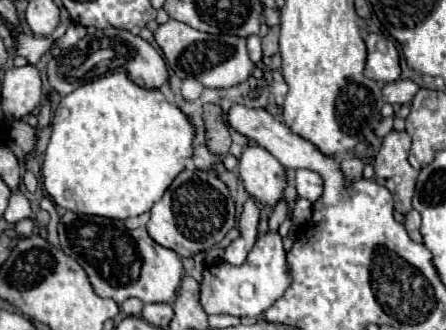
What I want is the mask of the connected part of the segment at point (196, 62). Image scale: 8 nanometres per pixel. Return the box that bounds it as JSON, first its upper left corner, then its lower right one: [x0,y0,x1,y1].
[155,19,255,87]

